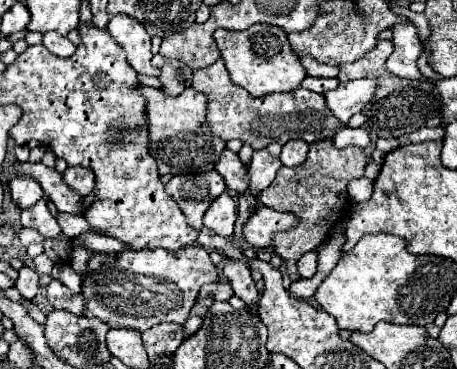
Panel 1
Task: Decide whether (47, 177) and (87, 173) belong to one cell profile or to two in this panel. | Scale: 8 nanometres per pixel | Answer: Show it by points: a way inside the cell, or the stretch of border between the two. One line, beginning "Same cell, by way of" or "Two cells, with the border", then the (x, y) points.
Two cells, with the border (62, 174), (63, 180), (67, 183), (67, 186), (70, 186), (72, 189), (75, 189), (75, 192), (78, 192), (82, 197), (84, 197)

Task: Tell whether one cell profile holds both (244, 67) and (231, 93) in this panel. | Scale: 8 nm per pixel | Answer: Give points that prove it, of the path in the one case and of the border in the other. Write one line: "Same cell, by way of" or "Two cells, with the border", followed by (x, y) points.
Two cells, with the border (222, 57), (227, 70), (230, 72), (231, 80), (234, 80), (237, 86), (247, 90), (251, 96), (261, 97), (276, 93)

